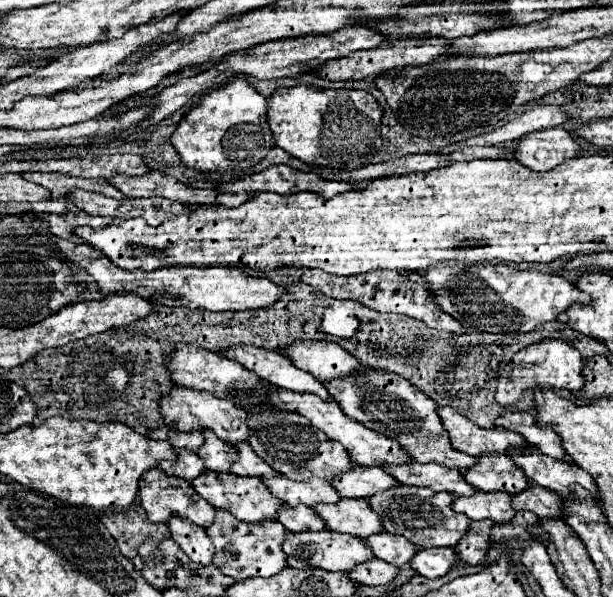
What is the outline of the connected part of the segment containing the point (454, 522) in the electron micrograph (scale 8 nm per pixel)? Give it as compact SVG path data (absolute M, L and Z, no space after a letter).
M395 486L383 492L375 492L367 500L371 510L381 516L383 530L391 534L405 536L417 548L439 548L439 546L455 546L461 536L467 532L469 518L451 510L453 496L447 492L435 492L431 488L415 488L415 486Z

